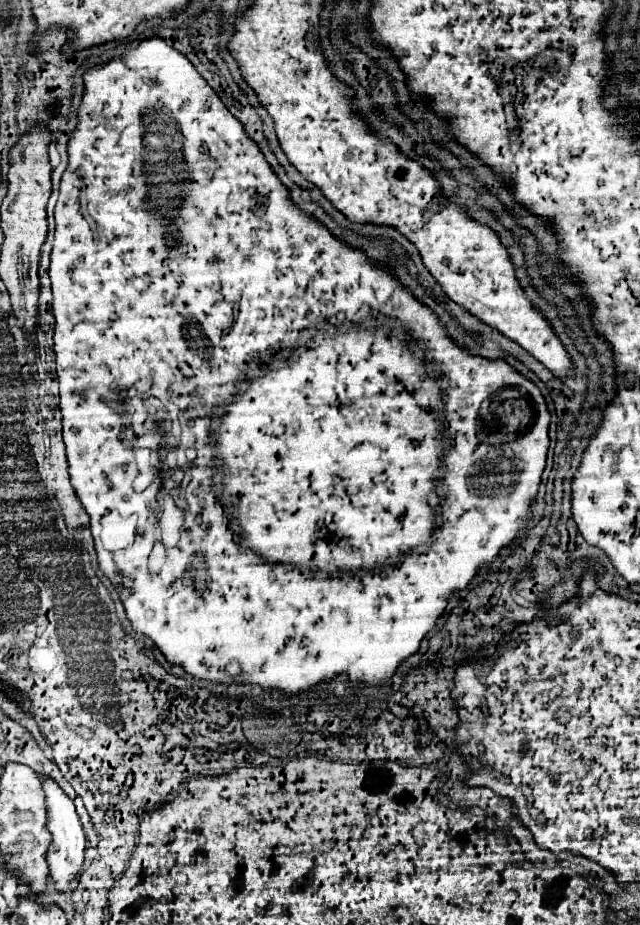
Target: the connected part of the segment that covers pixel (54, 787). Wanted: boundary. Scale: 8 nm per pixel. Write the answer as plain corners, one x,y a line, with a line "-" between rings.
50,776
42,778
42,788
44,788
44,796
46,796
46,822
48,822
48,832
52,836
52,842
48,846
46,858
48,858
48,866
50,866
50,876
56,884
58,890
68,890
70,882
76,878
78,872
82,872
82,862
84,862
84,848
86,848
86,836
82,830
82,824
78,820
74,802
66,796
64,790
60,790
60,786
56,782
52,782

